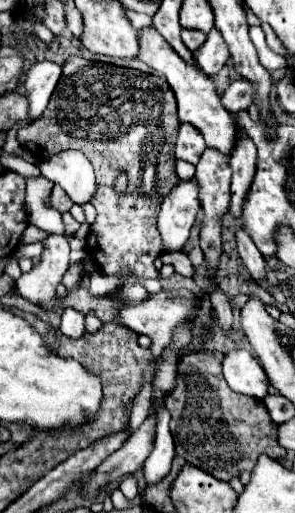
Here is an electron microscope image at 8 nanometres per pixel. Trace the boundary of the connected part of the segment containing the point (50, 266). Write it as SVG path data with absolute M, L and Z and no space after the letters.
M50 233L42 239L44 251L38 265L16 281L18 295L28 299L34 305L48 303L56 297L56 287L62 283L64 273L70 267L70 245L64 235Z

